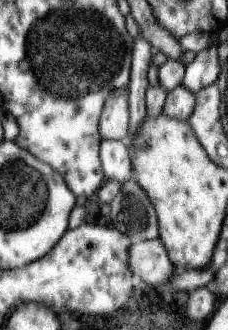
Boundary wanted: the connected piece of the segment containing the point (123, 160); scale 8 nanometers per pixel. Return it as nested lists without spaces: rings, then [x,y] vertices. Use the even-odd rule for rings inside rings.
[[[100,139],[98,157],[105,178],[121,184],[131,179],[132,154],[126,141]]]

